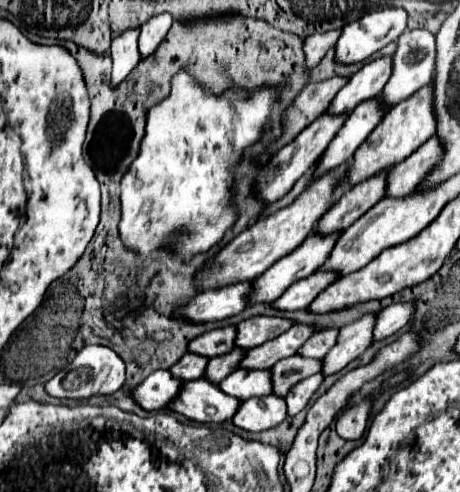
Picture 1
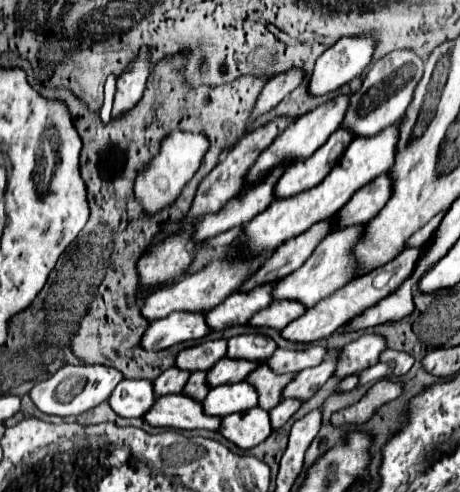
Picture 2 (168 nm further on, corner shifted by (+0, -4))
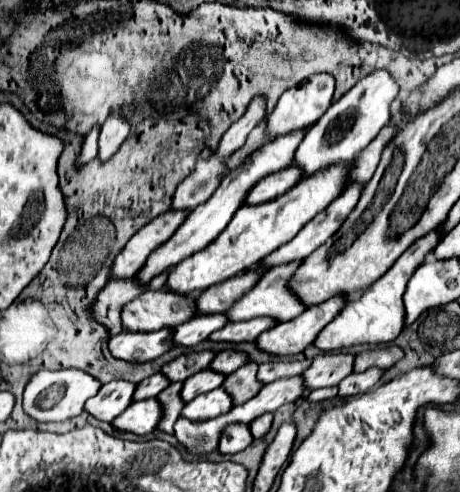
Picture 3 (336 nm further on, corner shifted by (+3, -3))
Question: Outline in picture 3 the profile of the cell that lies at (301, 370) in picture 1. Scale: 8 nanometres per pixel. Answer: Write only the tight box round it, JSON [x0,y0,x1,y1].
[223,363,263,405]

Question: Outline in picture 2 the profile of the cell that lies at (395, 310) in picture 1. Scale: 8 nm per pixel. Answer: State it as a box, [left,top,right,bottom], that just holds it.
[334,334,386,378]

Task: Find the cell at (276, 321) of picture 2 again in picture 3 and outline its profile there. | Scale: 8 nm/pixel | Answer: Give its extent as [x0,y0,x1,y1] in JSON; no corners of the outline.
[209,317,275,343]

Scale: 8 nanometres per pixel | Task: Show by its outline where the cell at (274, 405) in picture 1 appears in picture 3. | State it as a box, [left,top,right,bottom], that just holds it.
[219,425,253,455]

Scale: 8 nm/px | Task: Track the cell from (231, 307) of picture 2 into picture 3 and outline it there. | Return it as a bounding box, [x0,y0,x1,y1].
[171,313,227,347]

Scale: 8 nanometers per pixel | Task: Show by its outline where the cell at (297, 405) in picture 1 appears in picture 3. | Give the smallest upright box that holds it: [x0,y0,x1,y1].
[249,413,273,439]

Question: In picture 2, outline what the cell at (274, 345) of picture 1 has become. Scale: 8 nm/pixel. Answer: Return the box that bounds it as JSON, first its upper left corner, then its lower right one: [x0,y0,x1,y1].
[208,358,260,388]

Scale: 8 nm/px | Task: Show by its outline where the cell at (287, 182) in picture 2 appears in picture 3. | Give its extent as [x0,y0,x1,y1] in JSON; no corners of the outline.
[245,169,295,205]

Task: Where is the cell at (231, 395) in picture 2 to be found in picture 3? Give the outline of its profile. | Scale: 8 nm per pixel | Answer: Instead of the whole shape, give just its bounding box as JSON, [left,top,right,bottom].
[181,387,231,421]

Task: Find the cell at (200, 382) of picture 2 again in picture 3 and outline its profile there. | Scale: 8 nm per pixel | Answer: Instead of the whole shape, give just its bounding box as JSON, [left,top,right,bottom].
[155,383,183,433]

